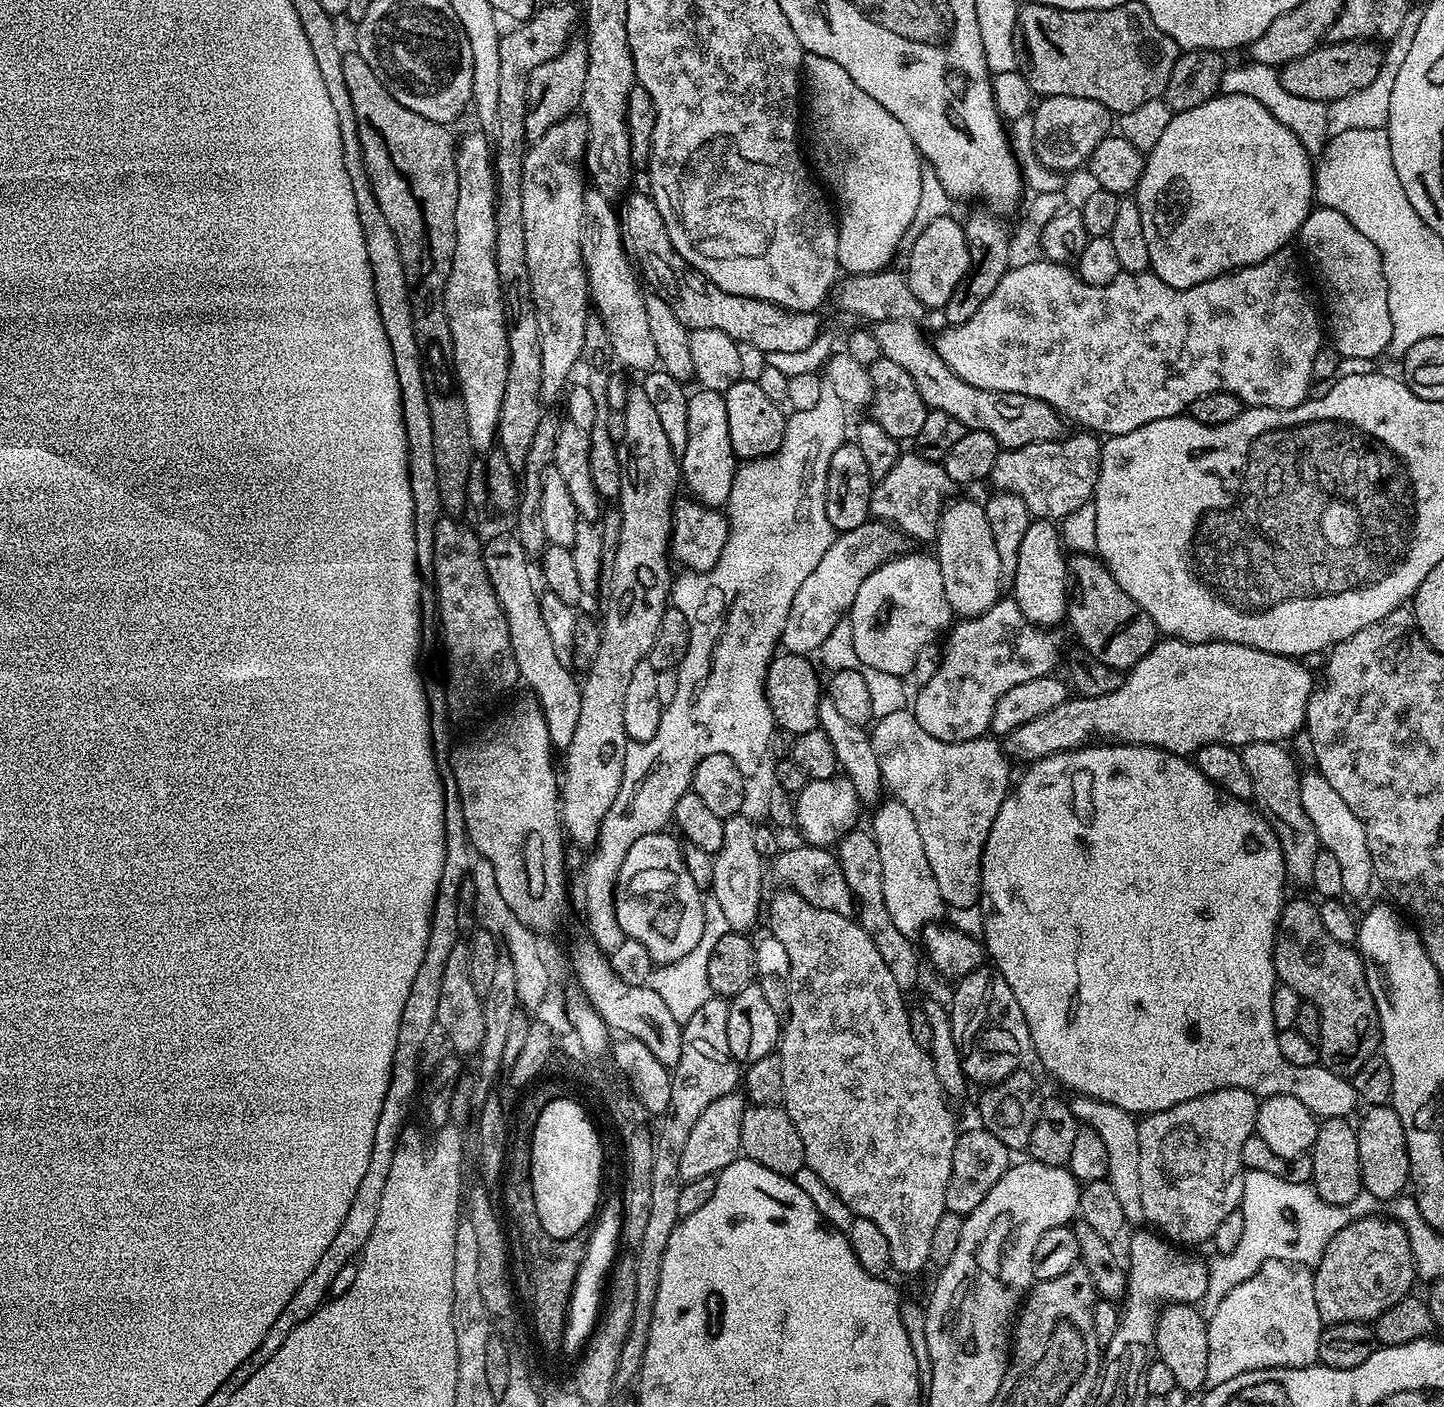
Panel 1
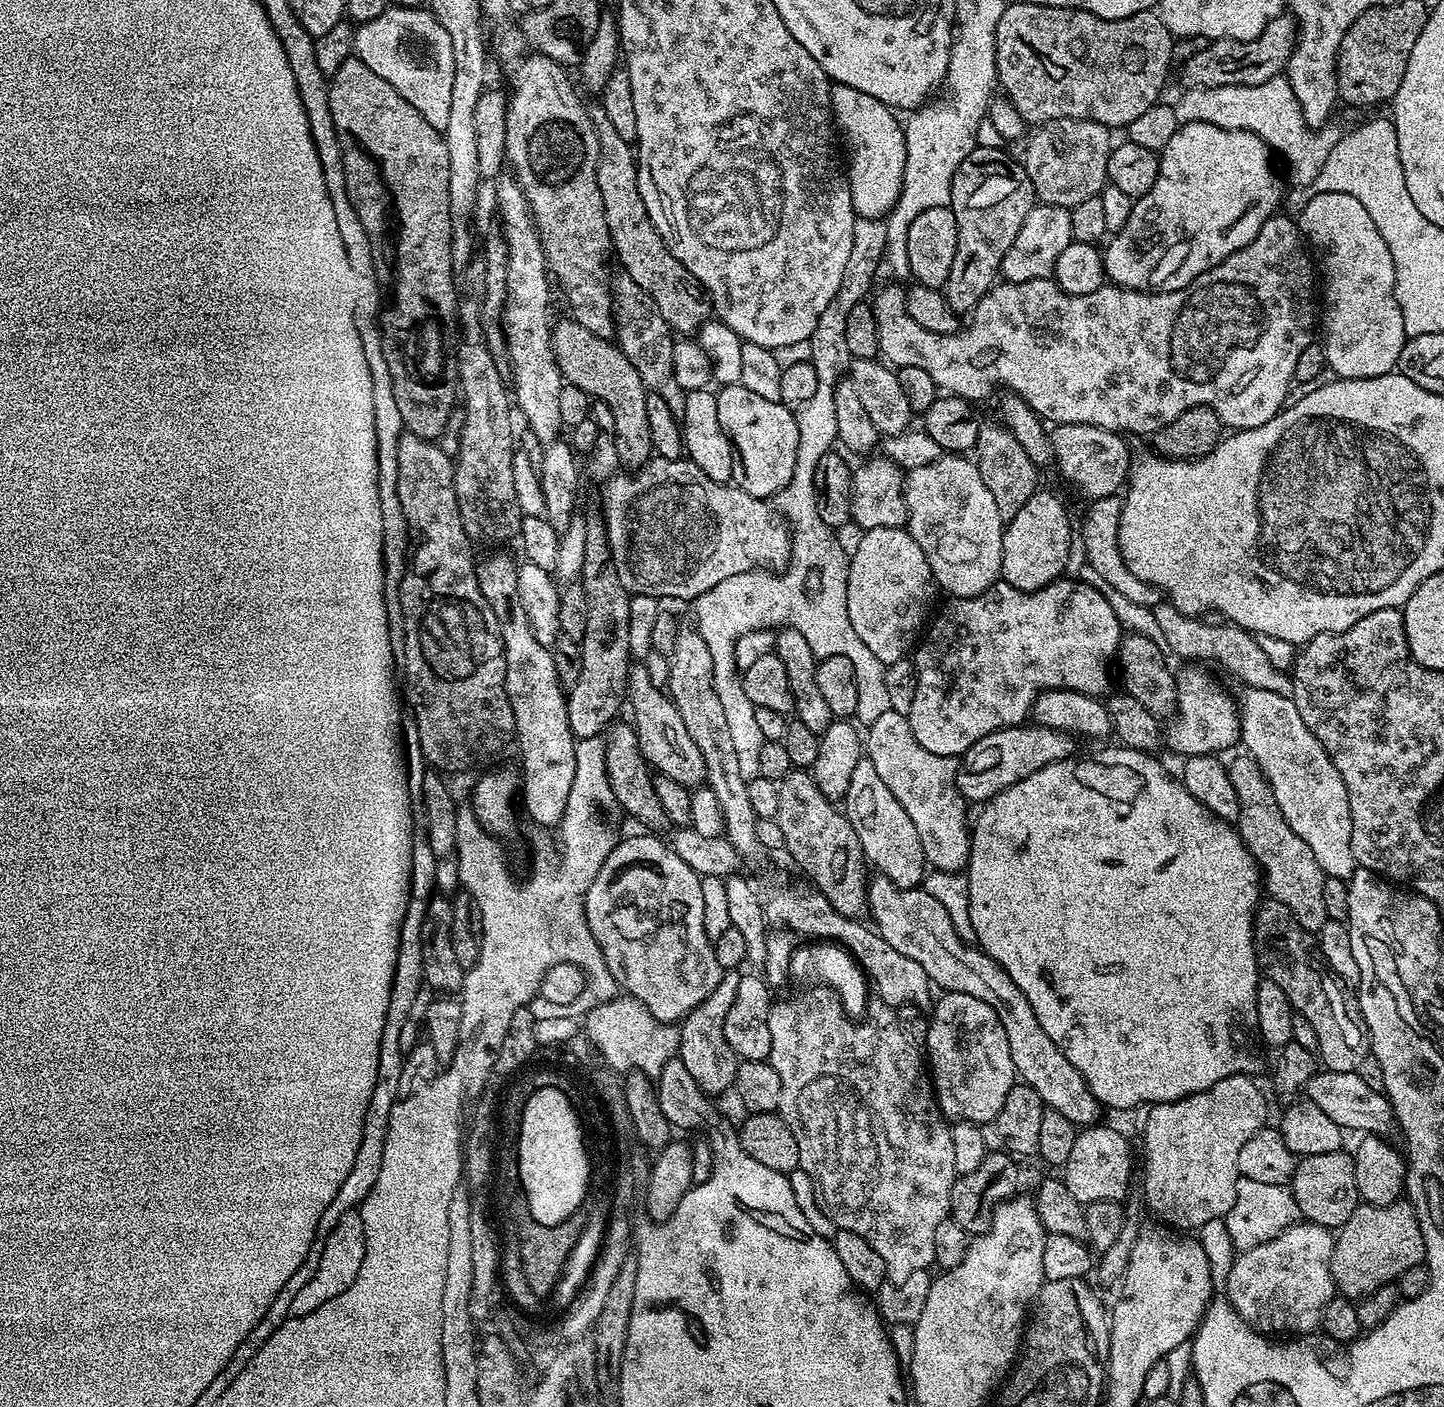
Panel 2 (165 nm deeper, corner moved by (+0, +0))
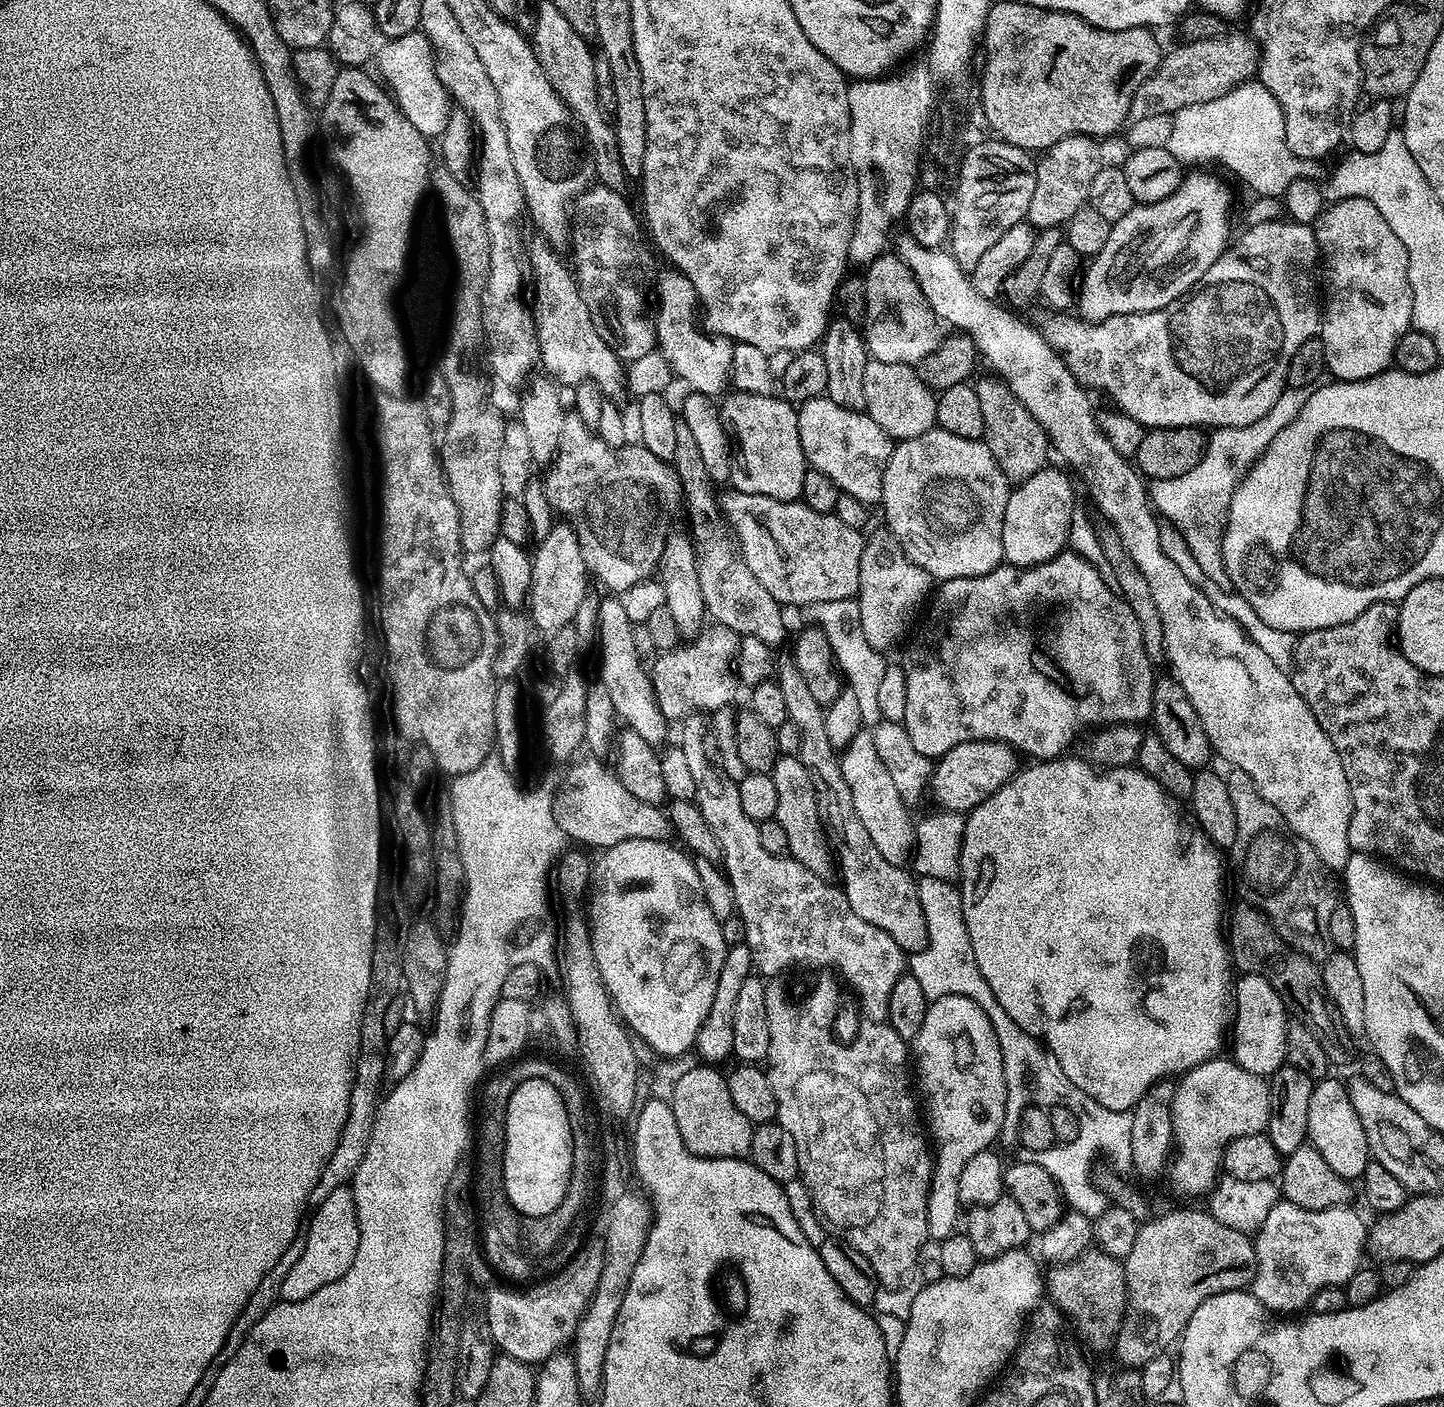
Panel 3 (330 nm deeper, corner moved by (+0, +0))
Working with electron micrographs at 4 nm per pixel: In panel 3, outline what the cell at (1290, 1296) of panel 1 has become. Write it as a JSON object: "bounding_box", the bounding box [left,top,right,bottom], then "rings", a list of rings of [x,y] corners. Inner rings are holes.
{"bounding_box":[1250,1199,1368,1314],"rings":[[[1281,1199],[1274,1206],[1274,1210],[1270,1210],[1266,1222],[1262,1222],[1259,1232],[1254,1236],[1256,1276],[1250,1285],[1252,1295],[1258,1298],[1258,1302],[1262,1302],[1264,1308],[1273,1314],[1300,1311],[1303,1313],[1311,1305],[1318,1290],[1338,1288],[1347,1284],[1348,1279],[1362,1267],[1360,1255],[1365,1255],[1368,1239],[1366,1220],[1364,1224],[1363,1218],[1354,1209],[1355,1207],[1345,1206],[1330,1210],[1306,1210]]]}

